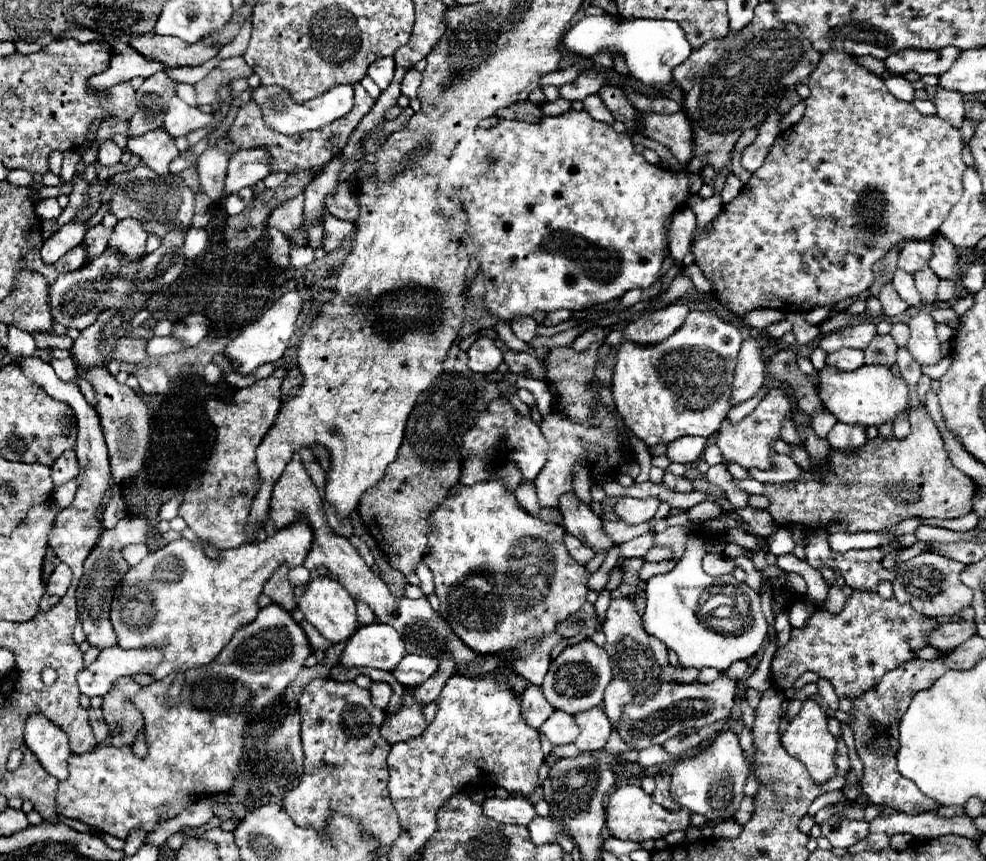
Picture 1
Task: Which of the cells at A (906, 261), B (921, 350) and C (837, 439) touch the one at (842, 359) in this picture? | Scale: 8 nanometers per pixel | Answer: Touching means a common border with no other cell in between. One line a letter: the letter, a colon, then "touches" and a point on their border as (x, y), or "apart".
A: apart
B: apart
C: apart

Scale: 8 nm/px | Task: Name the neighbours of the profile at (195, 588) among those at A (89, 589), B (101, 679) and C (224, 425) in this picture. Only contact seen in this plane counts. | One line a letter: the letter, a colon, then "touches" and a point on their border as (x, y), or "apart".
A: touches (110, 607)
B: touches (142, 647)
C: touches (235, 547)

